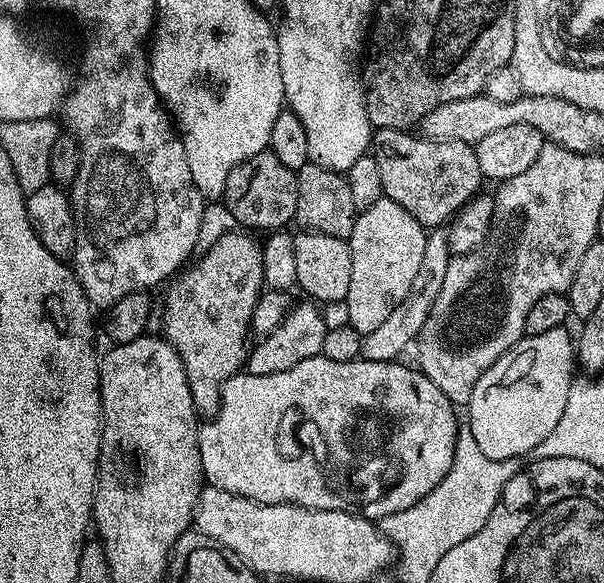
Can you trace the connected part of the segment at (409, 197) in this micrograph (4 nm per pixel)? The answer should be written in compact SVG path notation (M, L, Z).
M378 128L372 134L372 153L376 164L380 164L383 195L400 204L404 212L427 228L447 223L463 204L483 189L478 151L468 142L436 142L406 130Z

